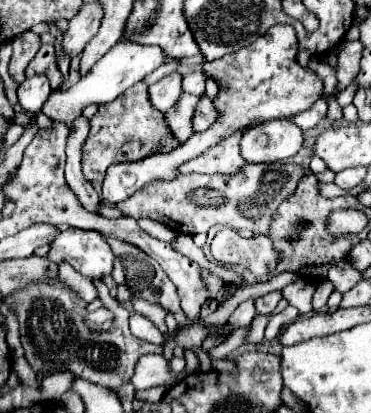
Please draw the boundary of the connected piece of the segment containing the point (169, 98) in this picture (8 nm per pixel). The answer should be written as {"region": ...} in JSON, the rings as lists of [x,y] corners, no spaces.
{"region":[[[170,73],[168,77],[150,85],[148,93],[150,93],[150,103],[156,105],[160,113],[166,113],[168,107],[172,107],[182,93],[182,75]]]}

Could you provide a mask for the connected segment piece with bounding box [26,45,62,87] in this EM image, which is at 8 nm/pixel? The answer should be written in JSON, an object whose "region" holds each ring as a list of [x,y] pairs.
{"region":[[[42,45],[40,51],[36,53],[36,57],[30,61],[30,65],[26,67],[26,77],[44,73],[50,79],[52,87],[58,87],[62,83],[62,75],[56,67],[56,55],[54,55],[54,47],[52,45]]]}

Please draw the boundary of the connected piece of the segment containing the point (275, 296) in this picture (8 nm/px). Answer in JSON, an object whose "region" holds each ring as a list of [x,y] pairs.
{"region":[[[272,291],[272,293],[268,293],[268,295],[262,295],[262,297],[258,297],[258,299],[254,299],[254,303],[256,303],[256,311],[258,313],[262,313],[262,315],[266,315],[266,313],[274,313],[274,309],[276,309],[276,305],[280,303],[280,291]]]}

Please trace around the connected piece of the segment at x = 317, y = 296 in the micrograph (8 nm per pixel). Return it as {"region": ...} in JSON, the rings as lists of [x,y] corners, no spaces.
{"region":[[[324,280],[317,286],[312,299],[312,307],[315,312],[319,312],[326,306],[329,296],[334,291],[334,286],[329,280]]]}

